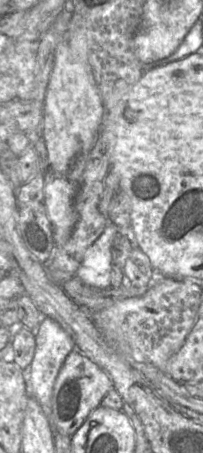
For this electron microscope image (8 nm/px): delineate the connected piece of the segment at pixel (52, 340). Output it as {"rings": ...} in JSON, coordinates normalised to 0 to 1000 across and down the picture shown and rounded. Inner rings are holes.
{"rings":[[[217,700],[172,740],[177,768],[163,795],[108,826],[133,852],[133,865],[207,901],[207,907],[266,956],[286,954],[261,925],[256,865],[281,828],[335,781],[374,770],[355,744],[261,704]],[[148,815],[148,830],[138,830]]]}

